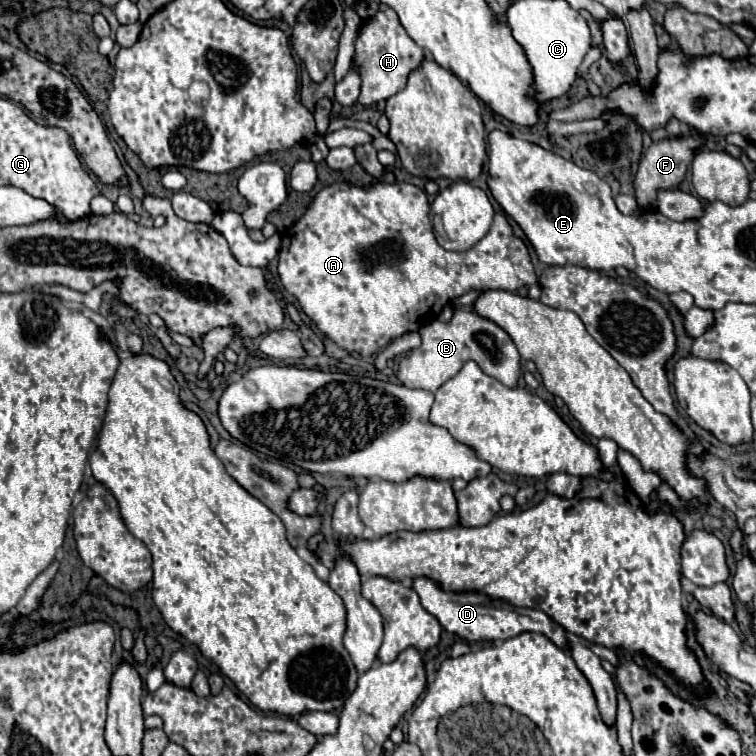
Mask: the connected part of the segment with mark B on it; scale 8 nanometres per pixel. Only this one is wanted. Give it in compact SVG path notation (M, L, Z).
M456 309L450 323L432 321L420 329L420 337L422 345L404 355L398 365L398 377L406 387L426 389L434 393L440 385L454 377L468 359L476 361L486 375L498 379L508 387L516 387L516 381L520 377L520 353L516 345L506 331L502 331L496 323L476 315L474 311Z

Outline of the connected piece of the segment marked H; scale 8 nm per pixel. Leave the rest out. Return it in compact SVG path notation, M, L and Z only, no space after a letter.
M380 5L378 13L362 23L362 29L358 31L356 39L354 69L360 73L362 79L358 103L364 107L372 107L378 101L388 99L400 89L404 89L408 73L416 69L422 59L424 59L424 49L418 47L414 39L406 33L406 29L398 21L398 15L390 7Z

